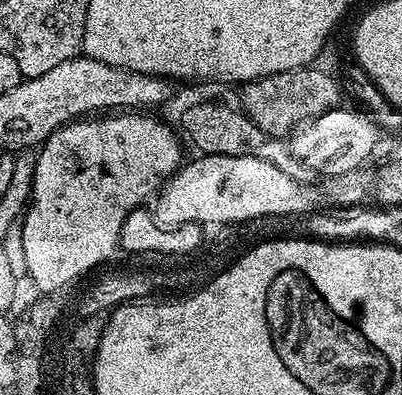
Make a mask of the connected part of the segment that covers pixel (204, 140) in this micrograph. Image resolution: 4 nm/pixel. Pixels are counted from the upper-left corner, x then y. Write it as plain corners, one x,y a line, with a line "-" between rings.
200,101
188,106
180,117
180,123
197,152
208,156
210,154
224,154
231,157
262,158
266,162
274,163
279,169
286,171
291,178
300,184
313,184
316,171
308,164
302,163
298,155
294,155
294,147
289,138
271,137
262,131
245,114
236,108
216,101

